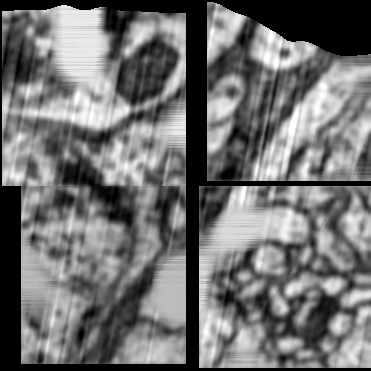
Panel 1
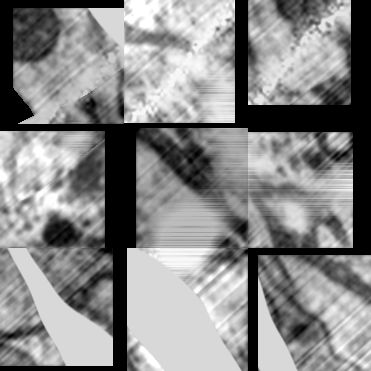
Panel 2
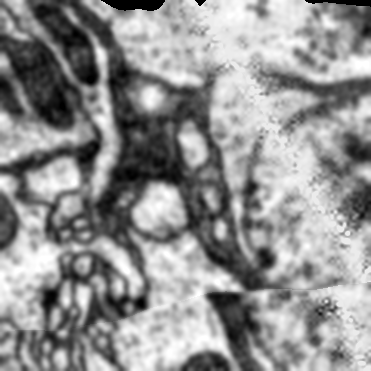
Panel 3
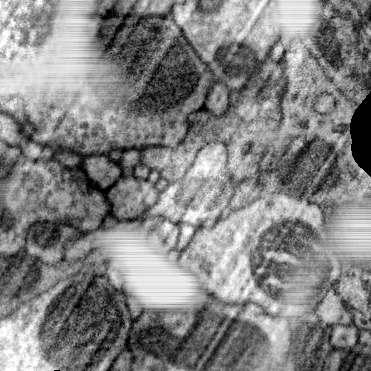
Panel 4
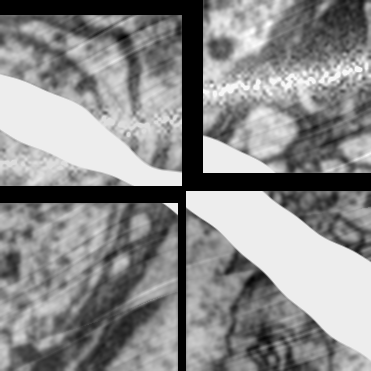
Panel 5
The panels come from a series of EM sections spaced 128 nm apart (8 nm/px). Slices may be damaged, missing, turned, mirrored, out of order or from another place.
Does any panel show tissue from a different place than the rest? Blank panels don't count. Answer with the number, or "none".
4

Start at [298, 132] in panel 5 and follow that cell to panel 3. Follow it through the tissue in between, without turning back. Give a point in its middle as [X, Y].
[161, 213]

